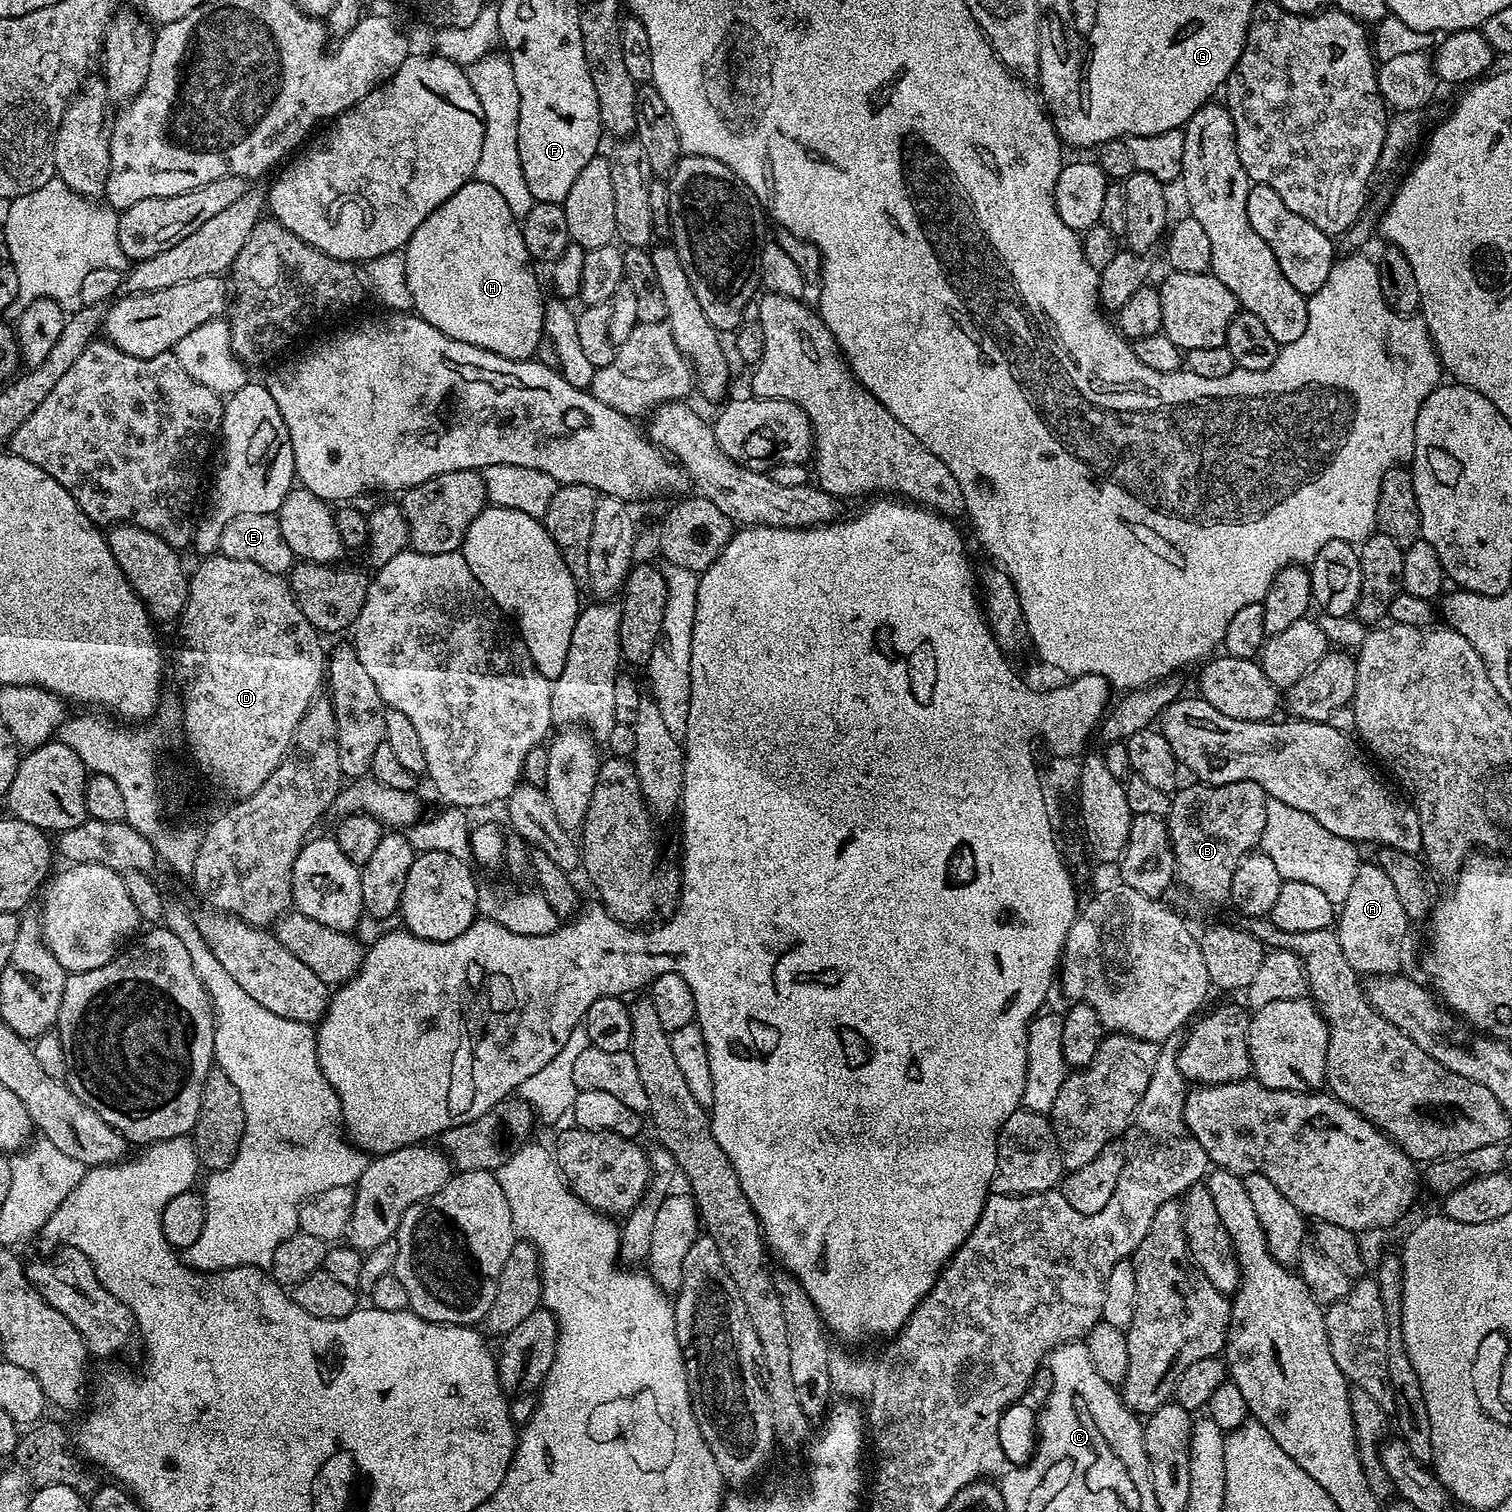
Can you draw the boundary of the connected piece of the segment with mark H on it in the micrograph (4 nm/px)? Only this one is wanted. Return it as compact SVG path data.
M471 179L464 184L457 192L450 194L418 230L414 230L412 237L408 239L406 247L403 249L406 258L406 286L410 286L410 298L415 315L421 316L430 326L442 330L451 340L466 342L470 346L478 346L482 350L490 350L502 358L511 360L531 360L537 355L536 351L540 348L540 340L545 339L544 335L544 301L545 293L540 293L540 284L536 281L537 269L526 250L526 242L522 242L522 230L520 229L520 220L514 214L510 214L510 206L506 206L506 201L502 199L502 194L494 190L494 186L486 186L486 182L478 179Z

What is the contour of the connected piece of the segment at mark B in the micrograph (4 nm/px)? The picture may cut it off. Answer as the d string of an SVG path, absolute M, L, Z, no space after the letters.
M1254 781L1230 782L1229 785L1210 785L1192 782L1189 788L1181 787L1172 796L1172 805L1166 817L1168 837L1172 843L1172 853L1176 859L1175 879L1188 887L1192 896L1197 896L1204 904L1220 904L1230 897L1230 882L1238 862L1247 852L1260 844L1266 826L1266 806L1270 797L1262 786Z

